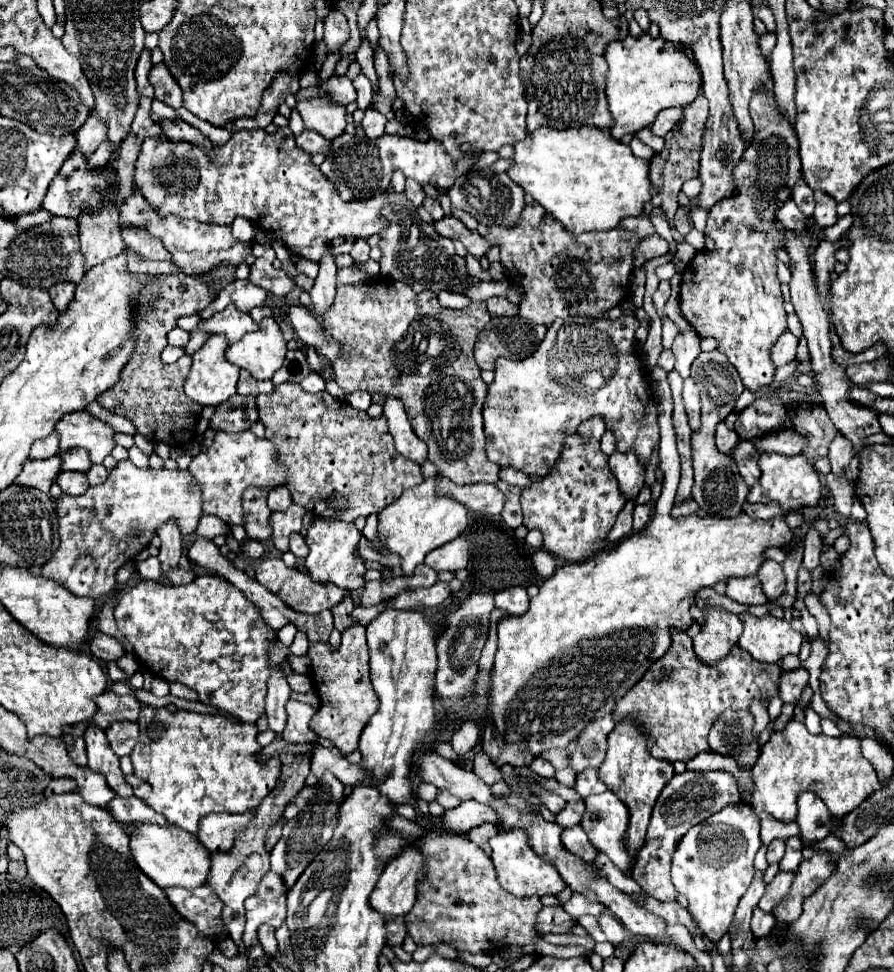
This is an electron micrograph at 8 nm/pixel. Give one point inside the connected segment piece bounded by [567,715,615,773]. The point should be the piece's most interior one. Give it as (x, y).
(590, 751)

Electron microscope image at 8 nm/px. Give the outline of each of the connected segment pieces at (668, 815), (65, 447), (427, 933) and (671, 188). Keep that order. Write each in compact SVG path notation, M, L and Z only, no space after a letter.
M685 771L681 775L673 775L673 779L663 787L647 831L645 845L637 851L633 865L633 879L641 885L641 889L661 901L673 901L677 891L669 877L671 855L677 849L681 837L697 823L705 821L707 817L719 813L727 805L735 805L741 801L741 793L737 791L737 781L729 771Z
M87 411L65 415L57 423L55 431L59 433L59 451L61 453L83 447L91 453L93 463L101 463L115 447L115 443L111 441L115 431L107 423L89 415Z
M435 833L423 841L427 853L427 877L419 883L417 903L407 913L409 935L417 945L437 941L461 951L499 951L509 945L527 945L535 933L535 913L543 907L539 897L515 897L495 877L491 859L467 837Z
M699 91L697 99L683 107L683 117L679 119L675 129L671 129L671 133L665 135L663 151L655 153L653 159L651 159L651 183L659 191L651 199L651 204L653 207L660 207L667 211L667 218L671 226L674 226L674 215L680 206L678 195L681 192L681 185L687 179L695 179L699 175L699 151L701 151L701 145L703 145L707 117L709 117L707 97L703 95L703 91Z

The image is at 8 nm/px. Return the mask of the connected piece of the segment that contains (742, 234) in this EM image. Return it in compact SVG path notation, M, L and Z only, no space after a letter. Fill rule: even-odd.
M759 87L753 91L749 103L751 119L755 123L755 135L751 143L745 147L741 161L733 167L735 193L727 199L721 199L707 217L705 235L713 239L715 247L699 251L693 261L683 271L681 283L681 313L699 333L699 337L717 339L717 351L727 355L729 363L735 365L743 385L751 391L765 387L773 381L775 365L771 365L769 349L779 339L781 333L787 331L787 313L783 309L781 283L777 279L777 251L783 247L783 233L779 231L775 211L791 199L795 183L801 179L799 169L799 141L795 137L791 121L783 115L777 99L769 89ZM737 267L743 267L739 271Z

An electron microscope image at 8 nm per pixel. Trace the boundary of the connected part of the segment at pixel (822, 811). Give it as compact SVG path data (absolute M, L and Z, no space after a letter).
M801 791L797 797L799 813L797 825L801 827L801 835L805 843L813 843L823 839L829 833L829 809L813 791Z

